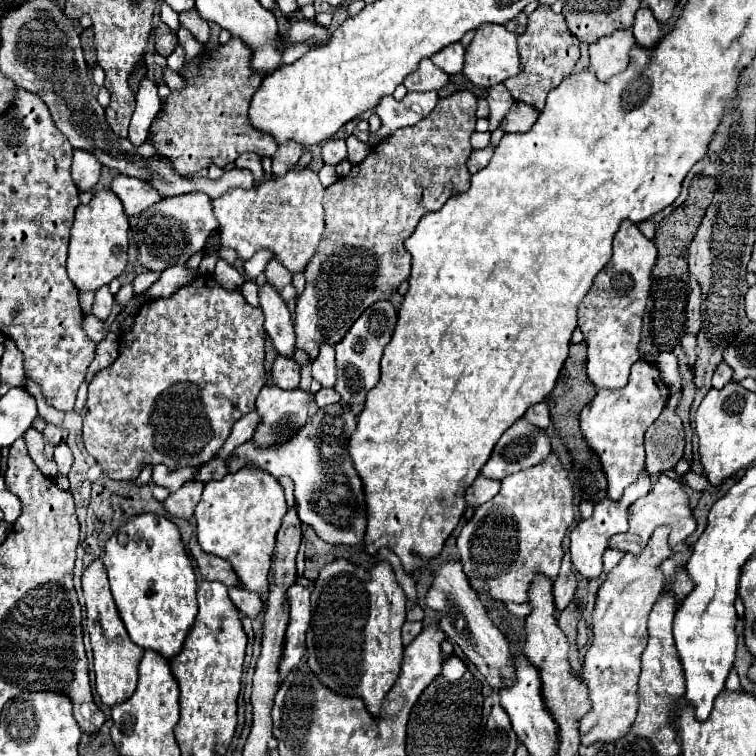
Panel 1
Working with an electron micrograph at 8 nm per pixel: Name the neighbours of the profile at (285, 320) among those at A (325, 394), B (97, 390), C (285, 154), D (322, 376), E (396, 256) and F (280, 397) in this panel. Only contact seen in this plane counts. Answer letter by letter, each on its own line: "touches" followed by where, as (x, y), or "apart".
A: apart
B: touches (264, 319)
C: apart
D: apart
E: touches (294, 332)
F: apart

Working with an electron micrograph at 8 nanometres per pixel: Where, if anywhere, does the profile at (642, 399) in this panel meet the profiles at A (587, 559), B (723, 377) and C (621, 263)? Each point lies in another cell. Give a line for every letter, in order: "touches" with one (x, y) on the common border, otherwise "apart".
A: touches (627, 487)
B: apart
C: touches (627, 379)

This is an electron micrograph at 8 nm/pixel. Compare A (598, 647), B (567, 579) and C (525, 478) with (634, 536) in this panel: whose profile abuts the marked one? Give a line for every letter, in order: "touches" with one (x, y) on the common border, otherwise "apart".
A: touches (650, 538)
B: apart
C: apart

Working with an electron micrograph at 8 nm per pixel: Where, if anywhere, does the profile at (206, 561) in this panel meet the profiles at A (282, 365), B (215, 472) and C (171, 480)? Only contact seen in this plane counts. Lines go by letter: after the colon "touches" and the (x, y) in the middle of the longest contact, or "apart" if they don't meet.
A: apart
B: apart
C: apart

